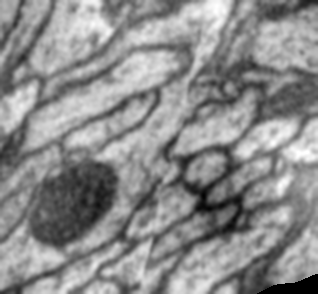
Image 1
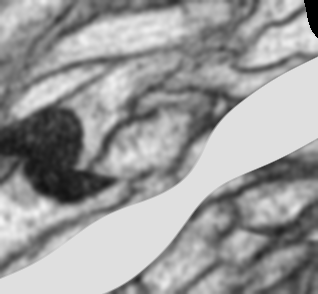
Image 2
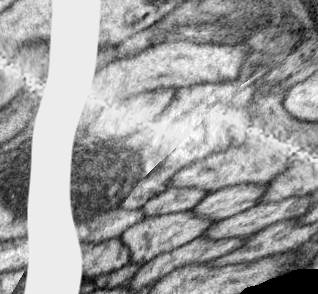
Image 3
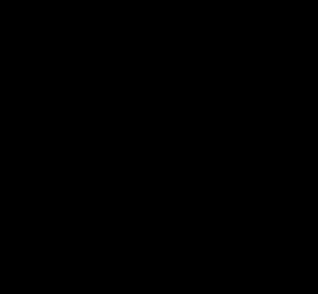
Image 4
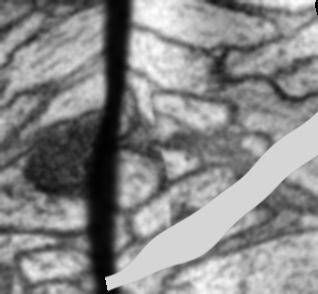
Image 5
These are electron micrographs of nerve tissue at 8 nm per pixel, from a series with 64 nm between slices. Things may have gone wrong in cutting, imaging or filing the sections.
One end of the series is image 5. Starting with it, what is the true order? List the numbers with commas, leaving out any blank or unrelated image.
5, 2, 3, 1

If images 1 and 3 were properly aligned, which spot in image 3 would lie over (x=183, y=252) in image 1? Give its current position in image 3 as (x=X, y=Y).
(x=177, y=271)

